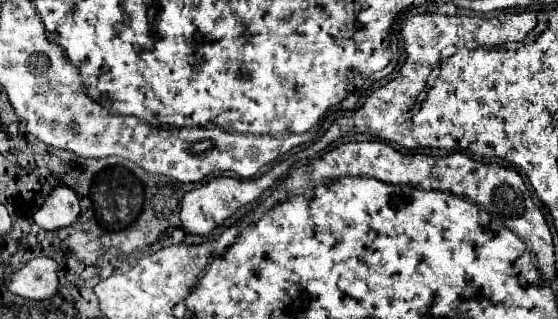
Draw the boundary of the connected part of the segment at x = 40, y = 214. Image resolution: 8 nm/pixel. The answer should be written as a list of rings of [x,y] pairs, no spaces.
[[[58,184],[48,194],[46,202],[34,212],[34,222],[44,230],[58,230],[76,222],[80,214],[78,196],[66,184]]]

